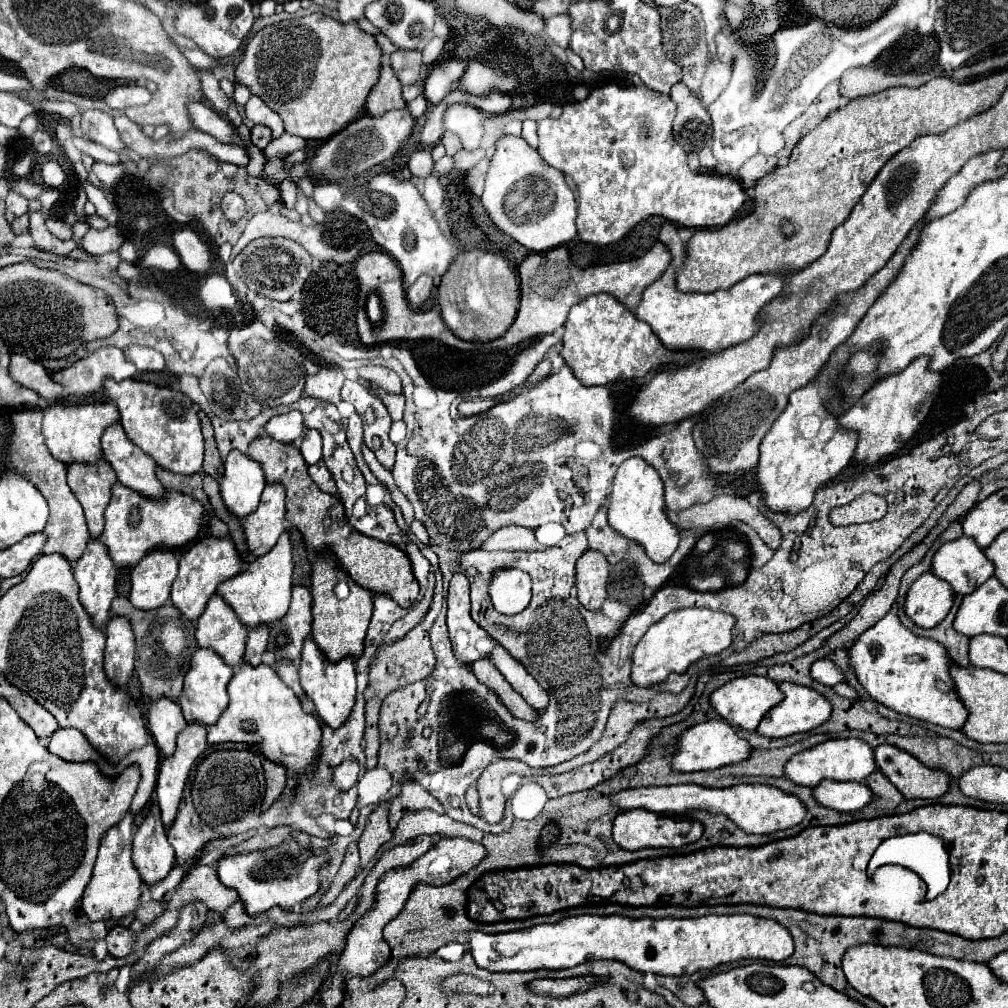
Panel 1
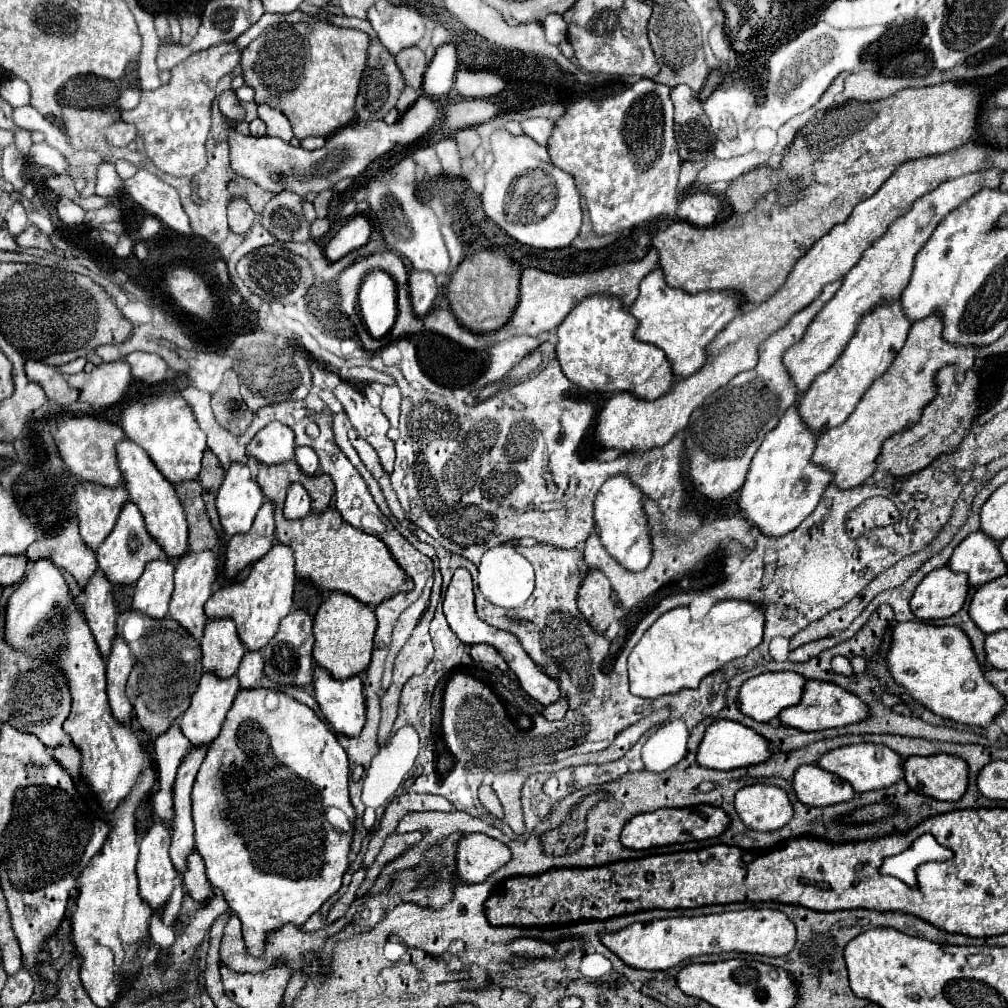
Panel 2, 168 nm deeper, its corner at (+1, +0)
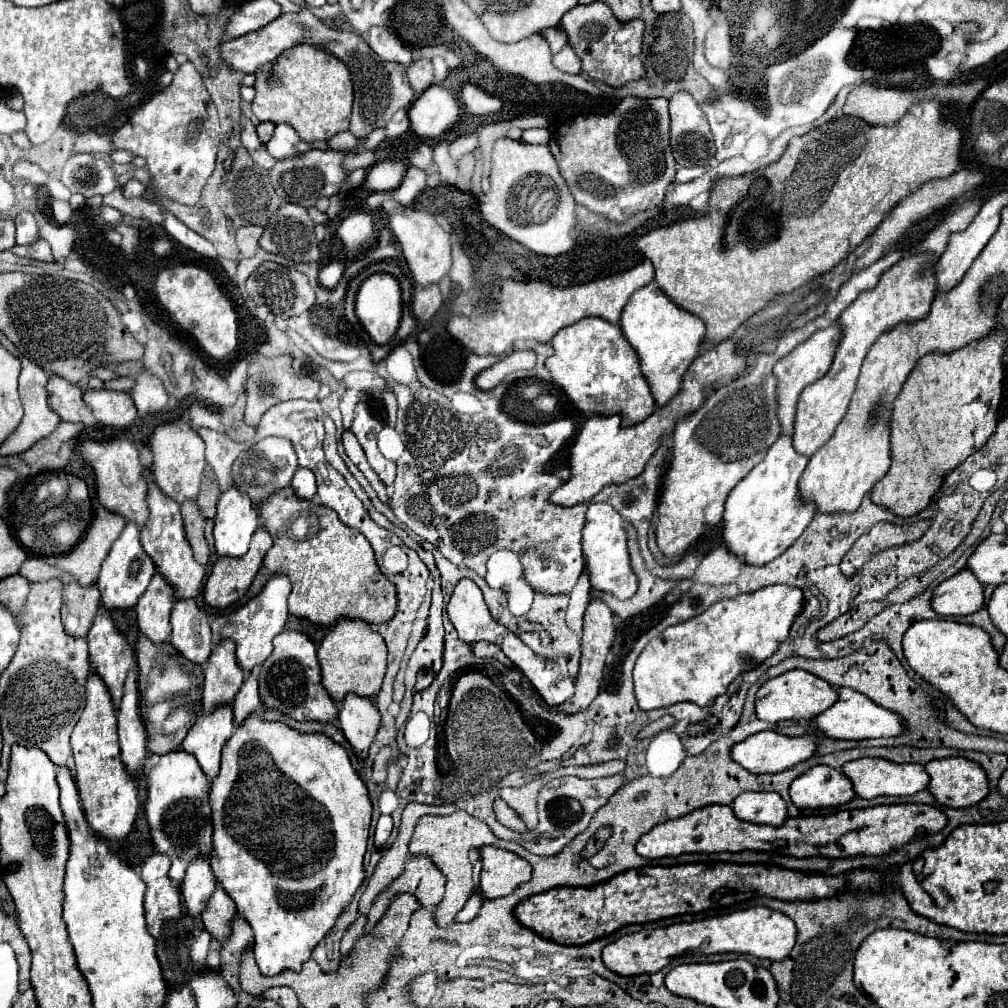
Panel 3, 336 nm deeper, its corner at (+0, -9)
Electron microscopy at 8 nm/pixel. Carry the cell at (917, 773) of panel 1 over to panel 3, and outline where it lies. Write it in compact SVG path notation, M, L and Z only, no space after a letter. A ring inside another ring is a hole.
M967 758L931 760L925 766L929 774L927 790L947 808L969 808L987 796L985 770Z

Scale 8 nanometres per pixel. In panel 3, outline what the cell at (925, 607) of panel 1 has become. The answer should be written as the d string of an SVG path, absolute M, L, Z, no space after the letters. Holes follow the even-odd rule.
M967 568L935 586L931 596L931 610L939 616L967 616L981 606L983 586Z

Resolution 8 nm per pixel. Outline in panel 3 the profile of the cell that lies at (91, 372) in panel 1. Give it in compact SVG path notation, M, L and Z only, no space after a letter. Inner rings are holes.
M89 388L83 392L83 400L93 410L93 416L99 420L101 426L113 426L125 430L137 418L135 404L131 402L131 396L127 392Z

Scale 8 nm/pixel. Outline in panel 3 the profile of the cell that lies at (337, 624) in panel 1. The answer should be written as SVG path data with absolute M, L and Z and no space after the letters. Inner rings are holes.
M339 618L325 632L317 650L317 658L321 666L321 682L335 702L341 702L341 698L349 692L369 698L381 690L387 664L387 648L381 634L375 632L367 622Z

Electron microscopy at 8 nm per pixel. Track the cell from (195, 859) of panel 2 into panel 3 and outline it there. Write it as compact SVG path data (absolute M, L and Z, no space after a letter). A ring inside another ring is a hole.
M217 884L215 888L215 894L211 894L207 906L203 908L203 914L201 914L201 922L205 926L205 930L219 938L221 942L229 936L229 930L231 930L231 920L235 916L235 904L233 900L223 892L223 888Z

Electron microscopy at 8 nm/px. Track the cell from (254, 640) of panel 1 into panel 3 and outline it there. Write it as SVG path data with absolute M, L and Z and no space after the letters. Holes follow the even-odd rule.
M249 674L249 678L245 678L239 694L233 700L235 724L241 724L251 712L255 712L259 702L261 700L259 700L259 690L257 690L257 678L253 674Z

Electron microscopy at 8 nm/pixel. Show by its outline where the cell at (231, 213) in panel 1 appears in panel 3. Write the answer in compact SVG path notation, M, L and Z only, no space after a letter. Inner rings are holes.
M241 226L235 234L237 238L237 246L239 246L239 252L243 258L251 258L259 246L259 236L263 234L263 228L261 226Z

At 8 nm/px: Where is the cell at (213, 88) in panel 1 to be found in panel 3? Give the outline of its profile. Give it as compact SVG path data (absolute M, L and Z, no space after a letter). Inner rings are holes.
M247 116L241 118L241 142L243 142L243 146L245 146L247 150L255 150L255 148L263 146L263 142L259 142L259 138L257 138L257 134L255 134L253 122L251 122Z

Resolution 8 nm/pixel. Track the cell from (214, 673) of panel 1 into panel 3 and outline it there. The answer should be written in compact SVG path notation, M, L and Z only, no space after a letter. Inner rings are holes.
M217 706L211 714L207 712L199 714L195 724L189 728L181 748L197 758L201 770L209 778L215 778L219 774L221 748L233 734L233 730L235 730L233 708Z

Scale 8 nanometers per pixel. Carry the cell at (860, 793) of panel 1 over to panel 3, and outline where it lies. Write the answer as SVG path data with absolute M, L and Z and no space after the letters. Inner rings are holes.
M813 766L791 782L791 800L797 808L843 806L853 796L851 780L829 766Z

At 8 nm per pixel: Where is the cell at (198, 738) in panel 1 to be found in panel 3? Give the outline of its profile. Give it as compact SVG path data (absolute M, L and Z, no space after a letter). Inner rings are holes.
M195 858L191 866L187 866L187 874L183 882L179 884L181 898L187 906L187 912L191 916L199 916L203 910L203 904L215 890L215 876L211 872L211 866L205 858Z

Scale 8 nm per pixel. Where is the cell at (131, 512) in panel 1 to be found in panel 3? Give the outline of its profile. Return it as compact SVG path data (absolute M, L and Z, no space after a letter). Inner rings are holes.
M127 522L121 536L113 542L113 546L111 546L103 566L101 566L101 572L99 572L97 588L101 592L101 602L105 604L107 610L111 610L111 608L133 608L137 604L139 596L149 586L153 574L155 574L155 562L141 548L139 526L135 526L135 522Z

